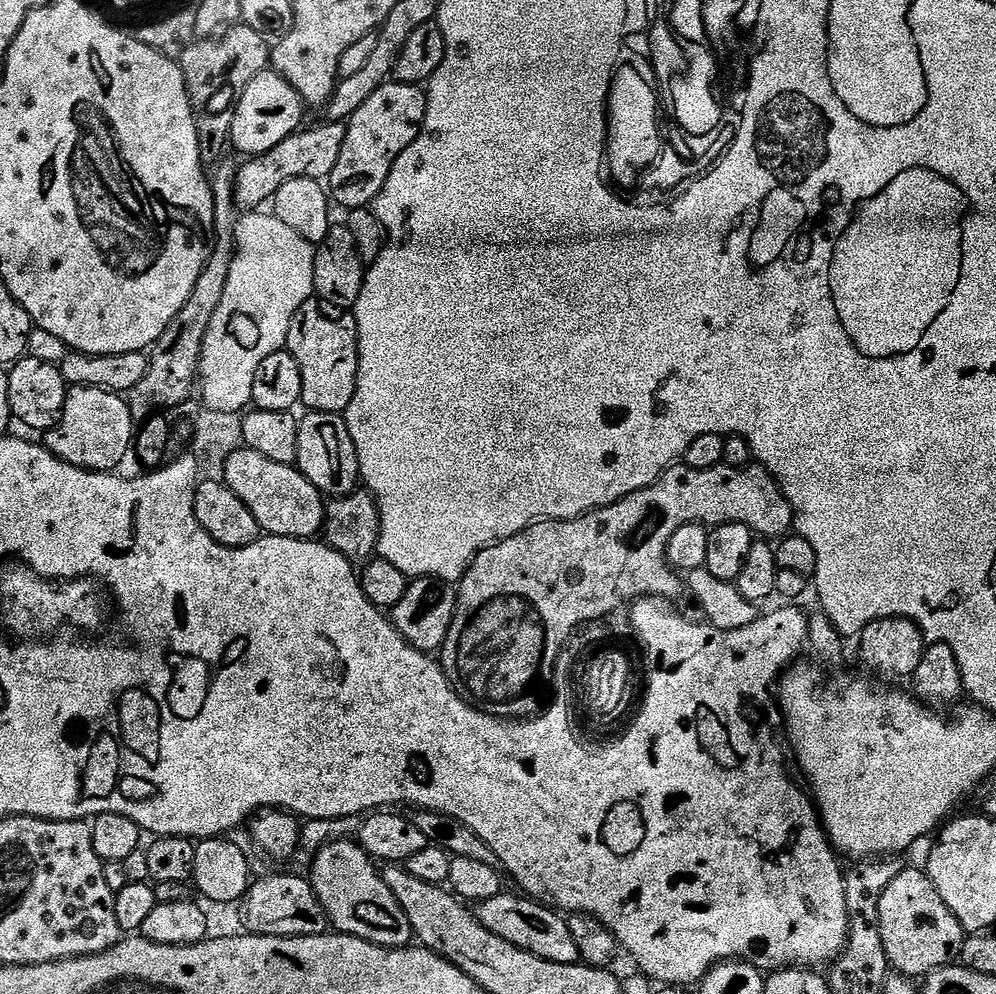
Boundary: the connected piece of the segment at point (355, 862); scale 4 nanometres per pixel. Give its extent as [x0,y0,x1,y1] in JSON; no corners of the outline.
[310,839,413,948]

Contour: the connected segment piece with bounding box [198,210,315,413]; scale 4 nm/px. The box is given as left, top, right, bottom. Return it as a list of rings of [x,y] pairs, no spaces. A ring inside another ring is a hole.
[[[252,210],[236,221],[236,253],[230,262],[230,278],[226,278],[226,294],[218,302],[218,311],[210,318],[202,354],[198,361],[198,392],[204,395],[203,407],[216,412],[243,413],[252,404],[254,374],[270,354],[287,345],[290,322],[294,314],[315,293],[313,266],[315,247],[295,233],[286,222],[264,210]]]

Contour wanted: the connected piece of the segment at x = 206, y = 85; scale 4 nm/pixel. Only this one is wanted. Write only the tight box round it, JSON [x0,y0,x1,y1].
[178,22,270,106]

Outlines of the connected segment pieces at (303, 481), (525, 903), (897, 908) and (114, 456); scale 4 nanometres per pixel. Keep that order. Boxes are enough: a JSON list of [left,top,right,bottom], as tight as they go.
[[222,446,326,540],[474,894,581,963],[878,866,964,978],[42,388,134,473]]

